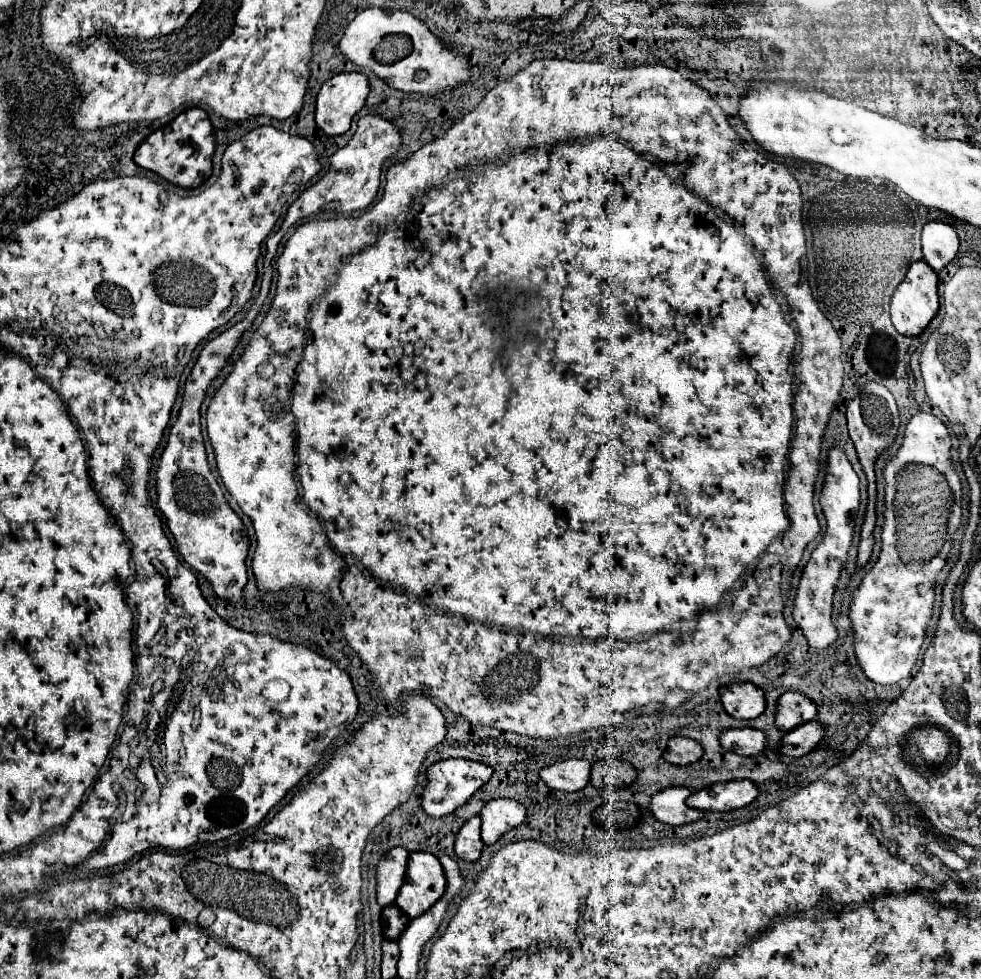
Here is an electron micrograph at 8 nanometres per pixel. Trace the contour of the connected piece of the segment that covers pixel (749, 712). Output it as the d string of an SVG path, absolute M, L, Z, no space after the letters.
M733 682L733 684L721 686L719 696L721 696L723 708L733 718L751 720L763 714L765 710L763 690L751 682Z

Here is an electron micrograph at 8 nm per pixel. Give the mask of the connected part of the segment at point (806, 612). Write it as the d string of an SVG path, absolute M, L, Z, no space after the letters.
M831 446L827 454L827 476L821 490L821 508L827 518L827 532L821 544L813 550L807 566L803 568L801 582L795 596L793 618L797 628L805 634L809 646L827 648L837 638L837 630L831 624L831 602L835 592L835 582L839 580L843 562L847 558L847 550L853 540L853 514L859 508L859 478L851 468L845 452L839 446Z

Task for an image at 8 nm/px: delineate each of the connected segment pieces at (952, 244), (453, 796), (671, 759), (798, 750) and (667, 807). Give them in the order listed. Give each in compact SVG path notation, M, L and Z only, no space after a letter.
M939 220L927 222L923 226L923 254L925 254L925 262L929 262L929 266L939 272L945 264L949 264L959 248L959 236L957 232Z
M449 758L449 760L439 760L433 766L427 768L427 784L423 788L423 810L431 818L439 818L445 814L451 814L455 808L465 804L493 774L493 768L481 762L473 760L461 760L461 758Z
M675 736L675 738L669 738L667 748L663 752L663 758L669 764L691 764L697 758L701 758L701 746L695 740Z
M811 720L783 734L777 752L783 756L793 756L793 758L805 756L821 742L821 738L823 738L823 726Z
M665 788L657 792L649 802L649 810L653 818L669 826L683 826L699 820L705 812L693 810L685 804L689 794L691 794L689 788Z

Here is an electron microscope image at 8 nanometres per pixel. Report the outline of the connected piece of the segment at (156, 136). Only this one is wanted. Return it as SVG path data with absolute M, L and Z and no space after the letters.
M189 108L181 112L175 120L171 120L171 124L147 136L137 148L133 160L137 166L157 172L171 184L177 184L181 188L197 188L211 176L213 152L215 152L215 136L207 112L201 108Z

